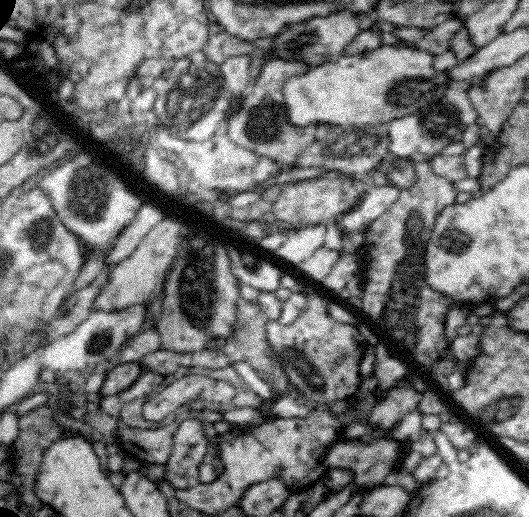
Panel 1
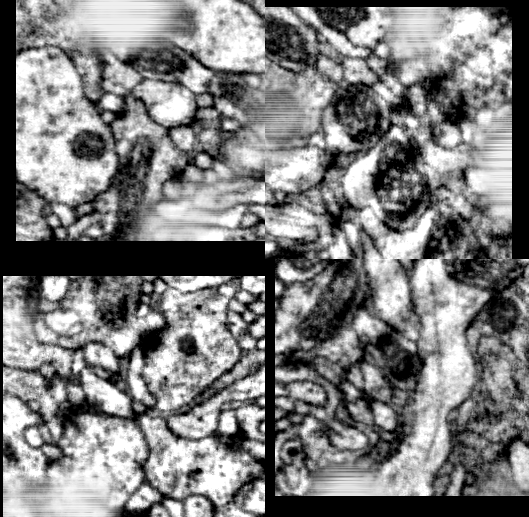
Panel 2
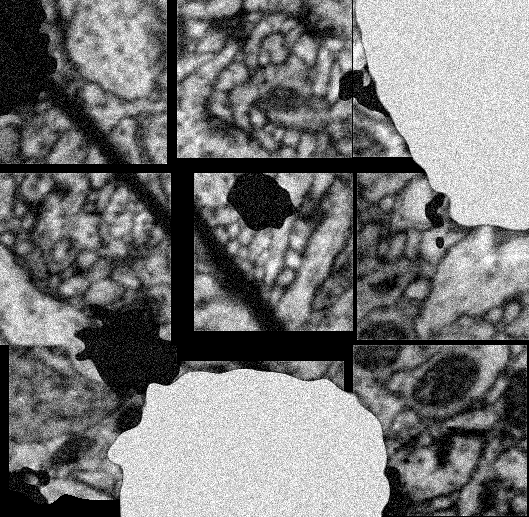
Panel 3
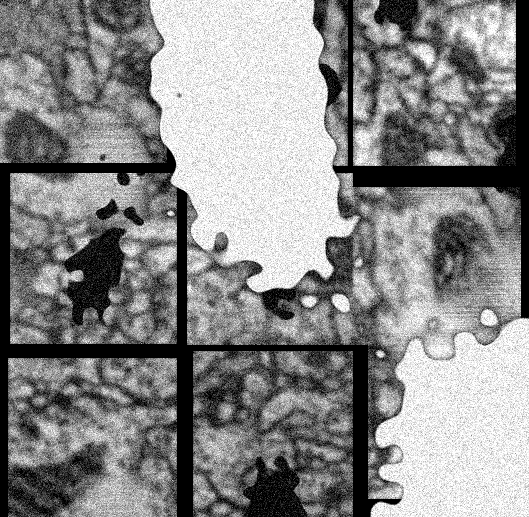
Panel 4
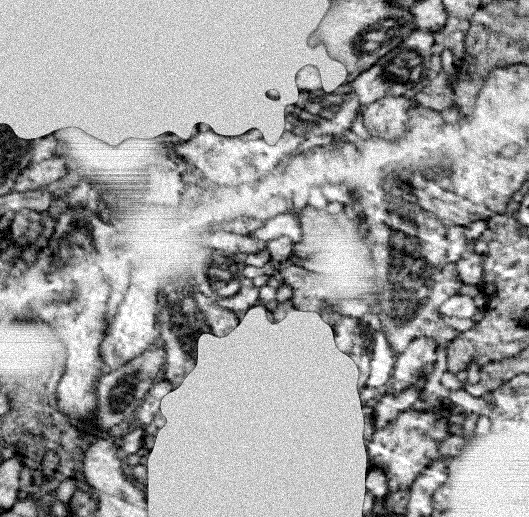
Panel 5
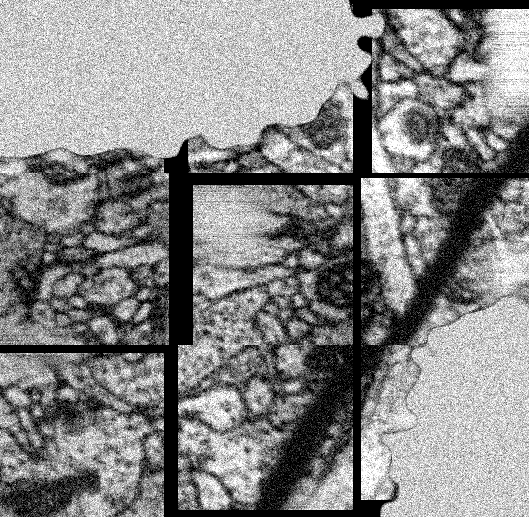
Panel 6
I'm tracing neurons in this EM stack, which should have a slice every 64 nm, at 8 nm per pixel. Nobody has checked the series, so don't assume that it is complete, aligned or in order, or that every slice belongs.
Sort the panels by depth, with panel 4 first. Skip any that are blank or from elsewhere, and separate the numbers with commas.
4, 6, 3, 2, 5, 1

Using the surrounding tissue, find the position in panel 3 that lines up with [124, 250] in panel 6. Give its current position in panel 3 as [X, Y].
[318, 116]

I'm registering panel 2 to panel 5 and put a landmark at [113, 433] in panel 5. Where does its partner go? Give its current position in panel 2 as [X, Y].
[413, 409]

